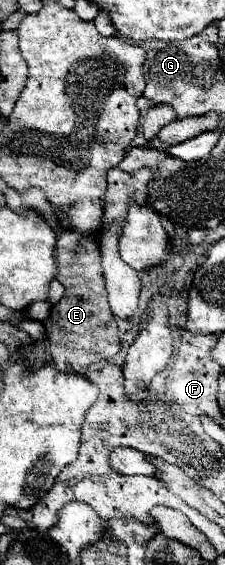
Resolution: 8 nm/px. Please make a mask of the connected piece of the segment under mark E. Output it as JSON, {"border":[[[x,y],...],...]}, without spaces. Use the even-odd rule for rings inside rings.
{"border":[[[65,229],[57,239],[57,263],[57,281],[65,287],[65,295],[57,305],[53,305],[51,315],[43,325],[55,367],[61,371],[81,373],[91,363],[115,357],[121,349],[117,323],[113,313],[109,313],[97,239],[93,235],[79,235],[77,231],[73,233]]]}

